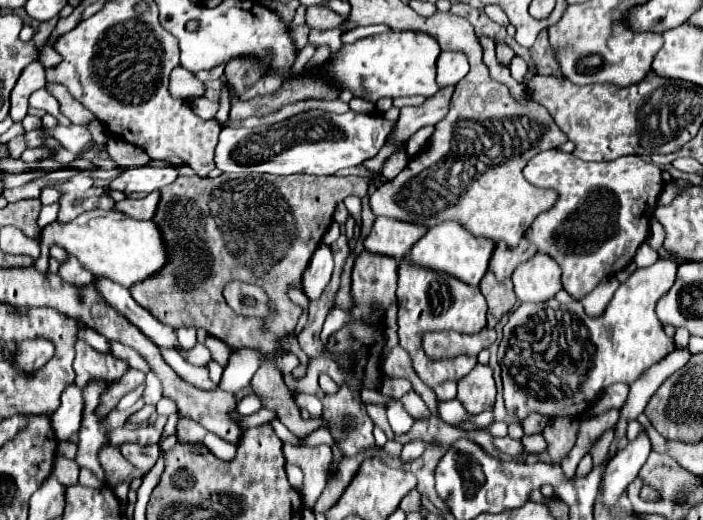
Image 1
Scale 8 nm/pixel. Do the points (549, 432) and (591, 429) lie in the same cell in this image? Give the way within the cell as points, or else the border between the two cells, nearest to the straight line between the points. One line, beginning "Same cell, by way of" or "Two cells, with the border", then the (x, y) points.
Two cells, with the border (561, 462), (569, 454), (569, 451), (571, 451), (571, 449), (575, 446), (580, 427), (580, 419)

